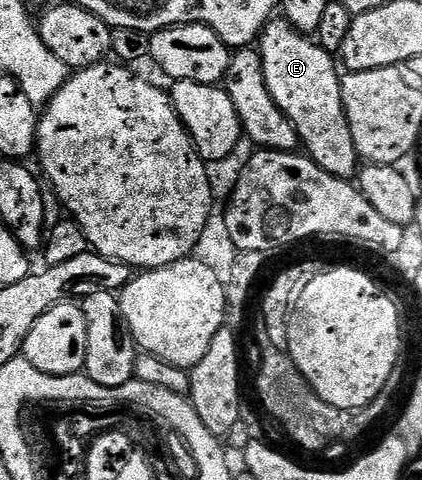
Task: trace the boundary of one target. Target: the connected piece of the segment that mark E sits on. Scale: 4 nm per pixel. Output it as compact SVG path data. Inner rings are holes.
M284 17L274 18L261 30L259 50L267 89L275 105L279 105L291 125L295 125L304 154L313 159L319 169L331 173L331 177L352 180L359 171L359 156L343 105L341 75L334 56L308 34L294 29Z

